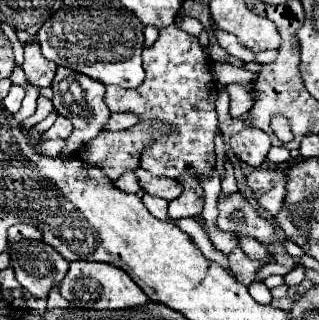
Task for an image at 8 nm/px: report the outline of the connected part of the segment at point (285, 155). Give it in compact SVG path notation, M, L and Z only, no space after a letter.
M272 146L270 152L268 152L268 160L280 166L280 164L284 164L284 162L290 160L290 152L286 148L282 148L282 146Z

